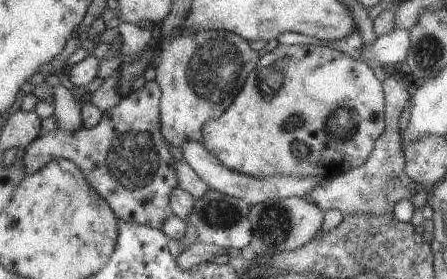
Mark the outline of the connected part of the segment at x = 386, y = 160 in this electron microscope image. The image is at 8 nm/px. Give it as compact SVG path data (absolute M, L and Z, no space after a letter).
M392 72L389 76L386 74L383 80L384 98L386 99L386 108L384 114L386 115L387 126L380 133L378 140L375 141L374 148L371 150L370 156L363 162L362 165L351 168L348 172L328 177L324 180L322 185L311 189L308 193L303 195L305 199L308 199L313 205L318 205L320 210L325 212L326 210L336 209L338 212L346 215L372 215L380 216L384 213L392 212L392 207L398 200L411 200L412 196L417 191L417 186L413 180L410 180L403 171L405 166L405 158L402 154L402 140L400 136L400 130L398 129L398 116L402 112L402 107L406 104L410 95L406 92L406 84L402 80L396 80L394 75L397 73Z

